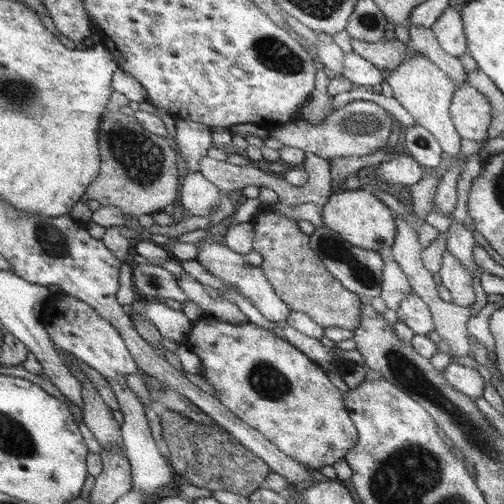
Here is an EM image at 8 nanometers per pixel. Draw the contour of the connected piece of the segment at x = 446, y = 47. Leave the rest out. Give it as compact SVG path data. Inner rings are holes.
M446 9L437 22L431 26L431 29L444 52L458 59L464 55L467 43L464 23L459 9Z

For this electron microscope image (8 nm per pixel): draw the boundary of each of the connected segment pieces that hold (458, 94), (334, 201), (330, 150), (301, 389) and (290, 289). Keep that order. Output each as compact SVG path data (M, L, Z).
M464 78L464 82L454 93L450 114L462 139L484 142L488 138L492 106L467 78Z
M361 188L354 191L344 189L333 193L321 209L324 225L342 235L343 239L353 243L354 246L384 254L384 252L388 253L394 244L394 236L397 236L397 224L394 224L394 216L382 204L382 200L378 200L374 194L366 192L366 190Z
M355 100L346 105L338 107L332 114L328 115L322 124L310 125L304 118L296 122L276 126L268 130L272 135L286 147L294 147L305 152L312 152L321 156L324 160L336 156L366 156L386 146L390 136L393 116L375 102L368 100Z
M205 315L193 323L186 345L200 357L204 366L202 375L214 386L219 402L302 465L316 470L333 466L357 446L357 428L345 407L343 392L328 380L328 372L324 372L309 355L290 346L284 338L278 338L272 330L250 322L230 324Z
M261 210L250 222L254 226L253 251L261 254L263 258L260 267L292 312L307 313L314 322L324 328L336 327L351 331L358 328L361 322L360 306L364 299L343 287L330 273L321 258L314 254L312 246L308 246L308 236L298 228L298 224L278 212Z

